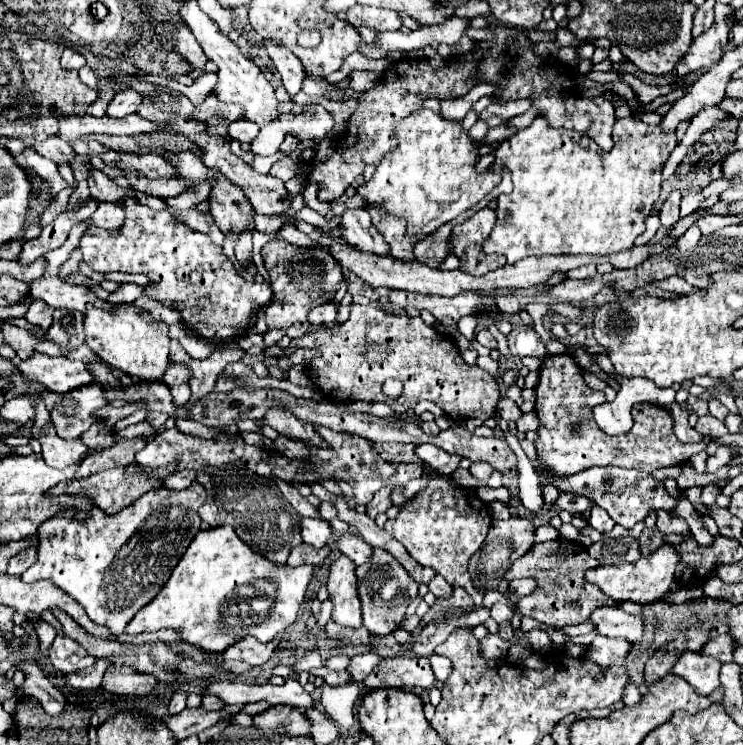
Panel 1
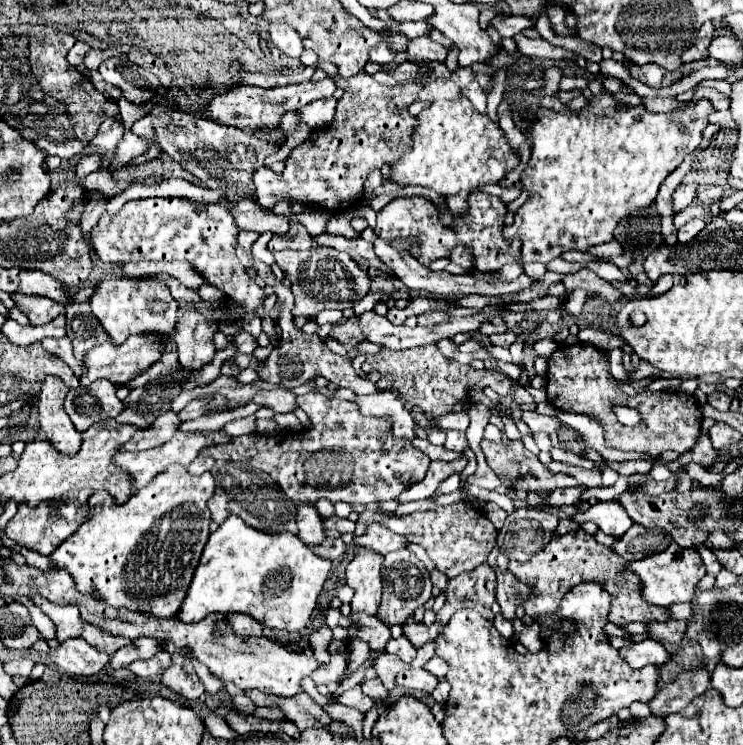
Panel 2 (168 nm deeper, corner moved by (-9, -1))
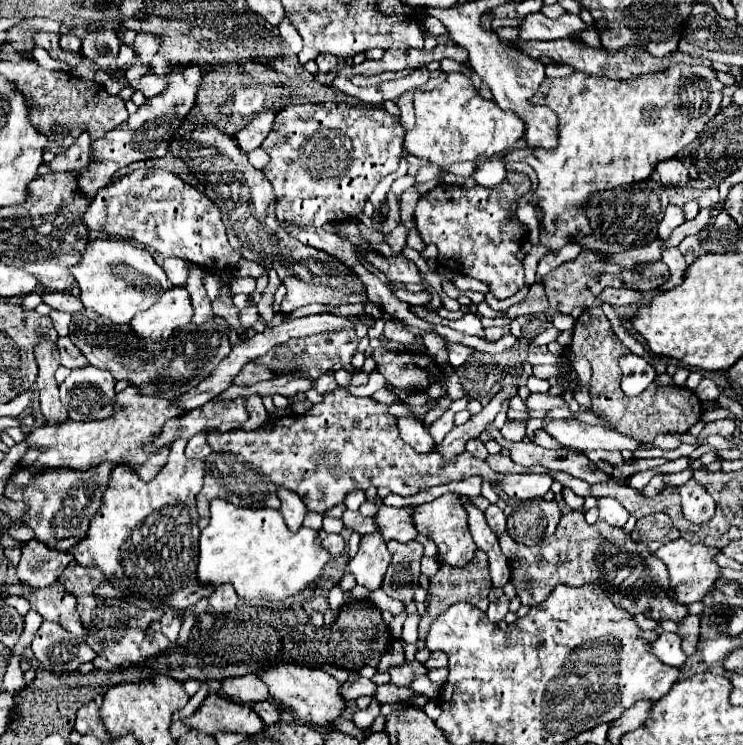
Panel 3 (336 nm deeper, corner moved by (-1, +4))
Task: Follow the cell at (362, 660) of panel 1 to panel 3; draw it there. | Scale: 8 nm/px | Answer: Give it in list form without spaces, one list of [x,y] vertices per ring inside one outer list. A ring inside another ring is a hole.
[[[405,661],[399,667],[391,667],[389,675],[391,675],[391,683],[395,683],[399,687],[409,687],[415,675],[427,675],[427,667],[419,661],[413,661],[413,663]]]

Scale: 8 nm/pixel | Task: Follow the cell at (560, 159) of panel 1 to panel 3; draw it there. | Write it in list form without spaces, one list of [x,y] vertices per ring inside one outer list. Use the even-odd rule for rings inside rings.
[[[677,63],[665,71],[639,75],[625,81],[595,77],[579,71],[557,79],[545,77],[530,102],[533,105],[545,105],[559,115],[559,147],[551,151],[523,149],[511,153],[511,157],[527,161],[539,177],[531,203],[541,205],[541,209],[545,211],[545,229],[541,233],[541,243],[547,249],[555,251],[567,245],[571,235],[589,235],[591,227],[585,217],[585,211],[581,209],[589,201],[589,197],[601,189],[645,181],[653,173],[657,163],[675,157],[679,151],[691,145],[701,135],[707,121],[713,119],[719,111],[723,87],[725,85],[717,79],[713,67],[685,63]]]

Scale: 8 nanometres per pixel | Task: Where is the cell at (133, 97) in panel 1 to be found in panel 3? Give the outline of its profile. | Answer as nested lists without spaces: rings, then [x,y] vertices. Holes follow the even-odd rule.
[[[83,133],[71,147],[67,147],[63,153],[55,155],[53,161],[49,161],[47,165],[51,167],[51,173],[61,173],[61,171],[69,171],[69,173],[77,173],[79,169],[83,169],[85,165],[89,165],[89,135]]]

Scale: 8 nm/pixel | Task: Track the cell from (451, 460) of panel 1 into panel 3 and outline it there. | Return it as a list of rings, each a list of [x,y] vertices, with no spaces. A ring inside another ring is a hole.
[[[397,417],[397,429],[401,433],[401,439],[409,443],[415,451],[427,453],[433,449],[433,439],[429,431],[413,417]]]

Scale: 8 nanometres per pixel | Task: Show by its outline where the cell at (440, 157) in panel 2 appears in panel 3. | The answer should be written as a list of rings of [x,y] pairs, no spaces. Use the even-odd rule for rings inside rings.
[[[453,71],[433,91],[421,91],[415,95],[415,127],[405,135],[405,149],[417,157],[431,161],[433,165],[451,165],[457,161],[481,161],[489,155],[507,153],[519,137],[525,135],[525,123],[513,111],[503,111],[495,101],[487,101],[479,95],[473,81]]]

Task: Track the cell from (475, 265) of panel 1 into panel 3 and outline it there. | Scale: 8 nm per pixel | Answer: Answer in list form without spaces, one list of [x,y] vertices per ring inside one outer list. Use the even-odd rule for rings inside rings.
[[[507,173],[505,179],[493,187],[481,187],[481,185],[451,185],[441,183],[435,189],[431,189],[427,195],[423,195],[415,207],[415,227],[423,239],[423,243],[433,243],[439,249],[439,265],[461,273],[473,279],[479,279],[489,287],[489,293],[495,299],[507,299],[513,297],[523,285],[525,285],[525,273],[523,263],[515,257],[515,253],[521,249],[529,227],[521,223],[519,219],[511,219],[511,207],[515,201],[519,201],[527,191],[531,189],[531,179],[525,173]]]

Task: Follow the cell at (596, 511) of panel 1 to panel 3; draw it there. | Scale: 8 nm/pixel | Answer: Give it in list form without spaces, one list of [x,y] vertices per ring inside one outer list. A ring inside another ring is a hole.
[[[601,497],[599,499],[599,519],[607,521],[613,527],[623,527],[629,519],[629,511],[617,499]]]

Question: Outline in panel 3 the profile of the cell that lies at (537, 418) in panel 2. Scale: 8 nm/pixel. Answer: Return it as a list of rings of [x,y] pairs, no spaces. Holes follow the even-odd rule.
[[[577,419],[551,421],[549,425],[545,425],[545,431],[551,433],[561,445],[575,447],[581,451],[591,451],[591,449],[635,451],[641,447],[639,441],[635,441],[631,437],[623,437],[623,433],[617,433],[617,431],[611,431],[605,427],[591,427],[591,425],[585,425]]]

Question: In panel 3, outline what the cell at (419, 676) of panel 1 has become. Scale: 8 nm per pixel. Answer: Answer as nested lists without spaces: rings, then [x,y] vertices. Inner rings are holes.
[[[425,675],[415,677],[415,681],[411,683],[411,689],[417,691],[417,693],[421,693],[421,695],[425,695],[425,697],[429,697],[429,699],[437,699],[437,695],[439,695],[437,685],[433,685],[431,679],[425,677]]]

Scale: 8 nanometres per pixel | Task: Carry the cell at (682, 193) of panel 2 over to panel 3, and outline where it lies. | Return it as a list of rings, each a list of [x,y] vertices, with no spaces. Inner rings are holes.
[[[673,157],[669,161],[663,161],[661,165],[657,165],[655,171],[657,171],[659,179],[661,179],[661,185],[679,187],[679,185],[685,185],[689,181],[687,167],[683,165],[683,161],[679,157]]]

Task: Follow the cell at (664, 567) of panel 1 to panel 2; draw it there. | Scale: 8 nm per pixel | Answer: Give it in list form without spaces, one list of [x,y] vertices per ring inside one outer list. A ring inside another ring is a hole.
[[[671,542],[659,554],[631,562],[627,570],[637,574],[641,582],[641,588],[639,588],[641,598],[645,598],[649,604],[655,604],[655,606],[669,606],[673,602],[691,602],[695,584],[705,576],[705,566],[699,552],[695,548],[681,548],[675,542]]]

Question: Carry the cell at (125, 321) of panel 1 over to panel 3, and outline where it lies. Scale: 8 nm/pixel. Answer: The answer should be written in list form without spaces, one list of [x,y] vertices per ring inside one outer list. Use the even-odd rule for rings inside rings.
[[[115,237],[89,239],[81,261],[71,269],[71,275],[79,283],[81,303],[113,323],[129,323],[135,313],[149,309],[157,301],[157,295],[161,295],[169,285],[163,267],[157,265],[151,253]]]

